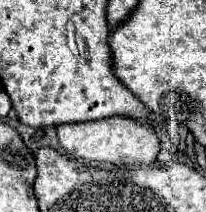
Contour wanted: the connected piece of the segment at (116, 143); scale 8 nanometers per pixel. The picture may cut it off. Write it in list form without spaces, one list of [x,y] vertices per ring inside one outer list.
[[[108,117],[88,123],[66,123],[56,127],[60,145],[74,157],[84,161],[100,161],[112,165],[152,165],[160,153],[160,137],[144,123],[130,117]]]

